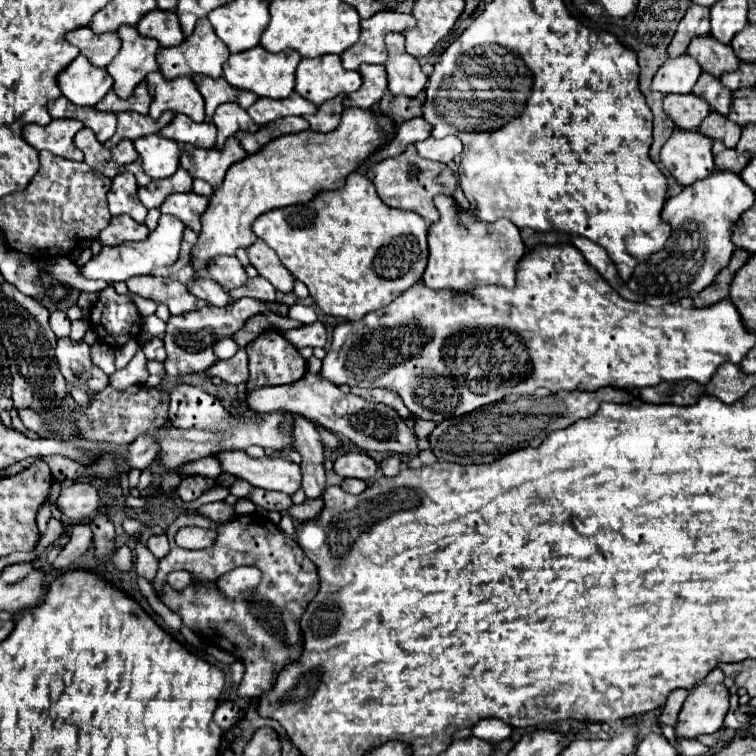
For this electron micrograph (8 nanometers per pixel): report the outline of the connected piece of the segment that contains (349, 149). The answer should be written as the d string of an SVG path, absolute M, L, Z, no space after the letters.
M347 108L339 128L333 132L321 134L305 130L303 134L287 134L283 138L275 138L275 142L269 142L257 154L235 162L235 166L227 170L223 184L215 188L209 206L203 212L199 240L191 250L191 266L195 274L199 276L205 272L213 258L235 256L239 248L249 248L255 244L257 236L251 226L261 214L275 208L309 202L323 190L341 188L345 178L355 172L371 152L389 142L393 134L395 126L391 126L387 118L375 118L371 110Z

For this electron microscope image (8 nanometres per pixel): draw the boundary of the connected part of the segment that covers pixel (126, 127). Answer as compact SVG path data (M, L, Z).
M119 112L117 114L117 132L113 134L113 138L109 138L107 142L105 142L105 146L107 148L113 148L113 146L117 146L117 142L119 140L123 140L123 138L129 138L129 140L137 140L137 138L141 138L141 136L147 136L145 132L151 132L151 134L155 134L155 132L159 132L163 126L167 126L171 120L173 120L173 112L163 112L161 114L161 118L159 120L153 120L151 116L143 116L143 114L139 114L139 112Z

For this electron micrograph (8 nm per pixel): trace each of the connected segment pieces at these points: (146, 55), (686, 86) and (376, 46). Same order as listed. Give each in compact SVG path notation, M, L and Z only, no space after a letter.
M121 26L117 34L121 38L121 50L109 62L107 72L113 78L113 92L119 98L129 98L135 86L149 72L157 70L155 54L159 50L159 42L155 42L153 38L141 36L131 26Z
M681 54L679 58L667 58L663 66L657 70L651 88L663 94L669 92L687 94L693 90L699 74L701 66L689 54Z
M379 12L367 20L361 20L361 38L355 46L347 48L341 54L343 66L347 70L359 70L363 62L367 64L385 64L387 62L387 48L385 36L393 30L409 30L417 22L411 14L399 12Z

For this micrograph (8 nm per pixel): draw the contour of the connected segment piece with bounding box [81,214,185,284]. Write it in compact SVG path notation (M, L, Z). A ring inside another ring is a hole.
M161 214L157 228L141 242L123 242L119 246L103 246L101 252L97 256L93 256L83 268L81 272L85 274L85 278L93 278L93 280L105 280L105 282L119 282L119 280L127 280L131 276L139 276L139 274L151 274L157 268L165 268L175 264L177 256L179 256L179 242L183 240L183 232L185 226L183 222L179 222L179 218L171 216L171 214Z

